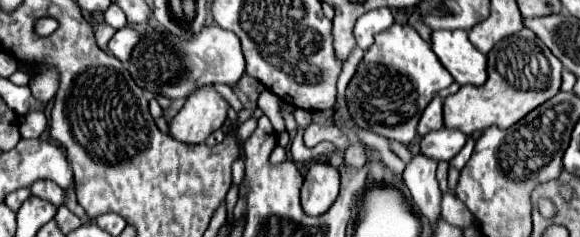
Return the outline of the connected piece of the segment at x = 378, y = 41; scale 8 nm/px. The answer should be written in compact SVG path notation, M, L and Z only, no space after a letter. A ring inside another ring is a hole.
M393 23L387 31L375 35L375 43L365 51L353 79L347 85L345 99L351 119L385 139L411 143L417 135L417 123L421 111L433 99L433 95L449 87L453 77L439 63L431 45L407 23Z

